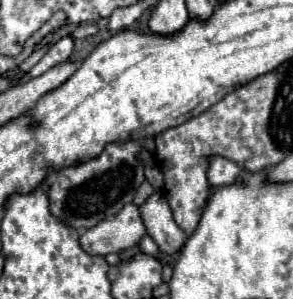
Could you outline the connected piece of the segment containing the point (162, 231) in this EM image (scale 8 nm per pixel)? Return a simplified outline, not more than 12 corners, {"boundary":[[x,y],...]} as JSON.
{"boundary":[[161,192],[139,206],[147,234],[175,254],[185,234]]}

